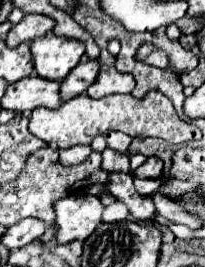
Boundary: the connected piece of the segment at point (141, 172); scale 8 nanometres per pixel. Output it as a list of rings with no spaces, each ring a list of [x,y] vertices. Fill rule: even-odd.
[[[147,157],[147,161],[135,169],[137,177],[147,177],[147,179],[157,179],[161,177],[161,173],[163,173],[163,161],[155,157]]]

